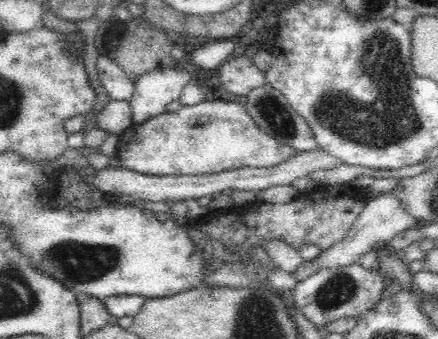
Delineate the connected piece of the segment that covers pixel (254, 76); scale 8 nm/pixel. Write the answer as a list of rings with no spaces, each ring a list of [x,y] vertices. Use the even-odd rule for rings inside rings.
[[[245,55],[225,60],[219,67],[219,81],[229,93],[240,97],[267,84],[265,72]]]

